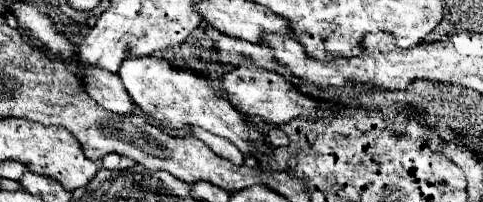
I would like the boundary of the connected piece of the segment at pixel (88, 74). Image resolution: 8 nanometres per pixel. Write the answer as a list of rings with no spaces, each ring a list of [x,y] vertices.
[[[84,65],[80,79],[84,83],[86,93],[108,111],[120,113],[120,115],[132,113],[132,99],[124,91],[124,85],[118,75],[104,71],[102,67],[96,67],[96,65],[90,65],[90,67]]]

